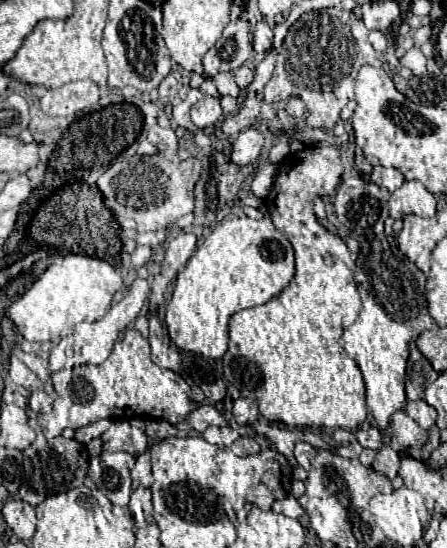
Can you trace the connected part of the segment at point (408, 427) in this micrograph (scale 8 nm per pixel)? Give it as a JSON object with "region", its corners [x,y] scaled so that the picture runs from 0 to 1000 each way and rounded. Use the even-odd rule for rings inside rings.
{"region":[[[899,748],[877,755],[877,785],[899,818],[944,818],[957,803],[957,788]]]}

